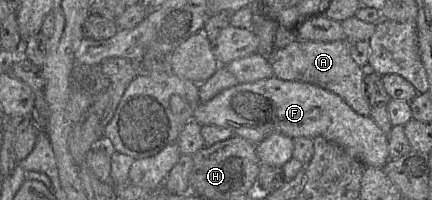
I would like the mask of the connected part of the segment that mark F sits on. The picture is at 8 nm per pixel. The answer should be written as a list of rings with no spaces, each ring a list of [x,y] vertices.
[[[272,76],[250,83],[239,83],[217,94],[211,100],[199,103],[193,120],[204,125],[227,128],[234,135],[241,136],[257,146],[272,134],[283,134],[291,138],[323,137],[342,147],[349,155],[364,163],[367,167],[382,168],[389,160],[388,136],[370,116],[356,113],[340,96],[311,83],[288,81]]]

